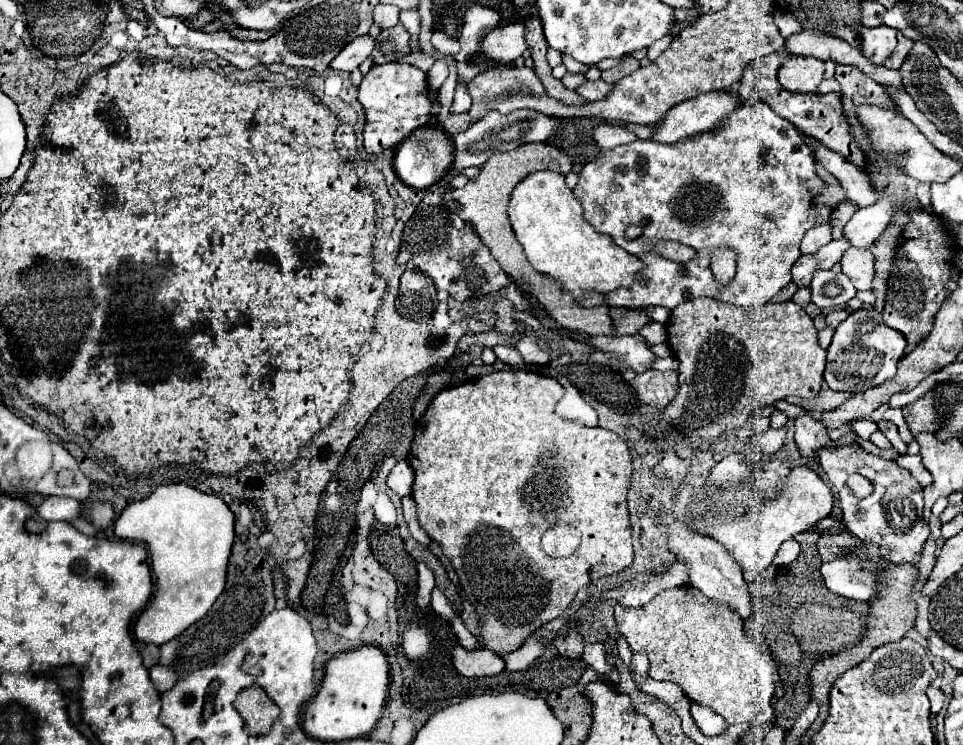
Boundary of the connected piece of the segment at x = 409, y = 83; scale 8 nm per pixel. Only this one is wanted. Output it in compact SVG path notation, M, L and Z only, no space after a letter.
M402 63L374 65L358 87L358 101L362 103L366 125L362 131L366 153L378 155L384 149L398 147L414 129L424 127L430 121L430 97L426 85L426 73Z

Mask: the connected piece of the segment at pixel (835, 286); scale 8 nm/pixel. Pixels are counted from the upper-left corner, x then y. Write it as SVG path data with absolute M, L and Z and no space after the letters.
M830 269L816 271L812 285L810 285L810 291L812 291L810 301L814 305L818 305L822 311L836 309L856 295L856 289L846 275L832 273Z

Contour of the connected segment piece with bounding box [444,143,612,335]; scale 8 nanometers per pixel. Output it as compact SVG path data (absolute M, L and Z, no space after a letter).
M524 143L512 151L506 153L494 153L482 167L480 173L470 179L462 189L450 189L444 195L446 205L450 207L450 211L454 211L456 215L460 215L464 219L464 223L472 225L474 231L478 233L480 241L490 249L490 253L494 255L494 259L502 265L502 269L512 277L514 285L520 287L524 293L534 295L540 305L564 327L564 329L572 329L572 331L580 331L586 335L610 335L612 333L612 321L608 315L608 307L580 307L578 303L574 305L574 299L566 295L566 291L562 289L562 285L558 285L558 281L554 281L552 277L546 277L542 273L538 273L528 261L526 255L522 253L522 245L518 245L518 239L514 237L510 219L508 219L508 201L510 201L510 193L512 189L518 185L518 181L522 181L528 173L540 171L540 169L550 169L550 171L558 171L562 175L572 171L572 159L562 153L560 149L556 149L554 145L548 143Z

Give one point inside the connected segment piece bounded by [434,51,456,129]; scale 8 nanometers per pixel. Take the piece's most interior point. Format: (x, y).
(446, 93)

